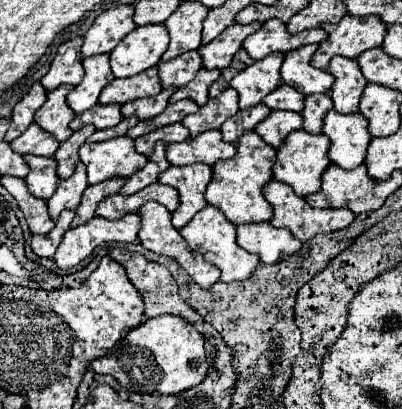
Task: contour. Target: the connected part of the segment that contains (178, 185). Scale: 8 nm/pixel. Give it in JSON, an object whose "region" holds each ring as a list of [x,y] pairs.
{"region":[[[190,164],[190,166],[170,166],[158,178],[158,182],[174,186],[180,194],[180,206],[172,212],[174,228],[186,226],[196,212],[200,212],[204,202],[204,192],[212,180],[212,168],[208,164]]]}

